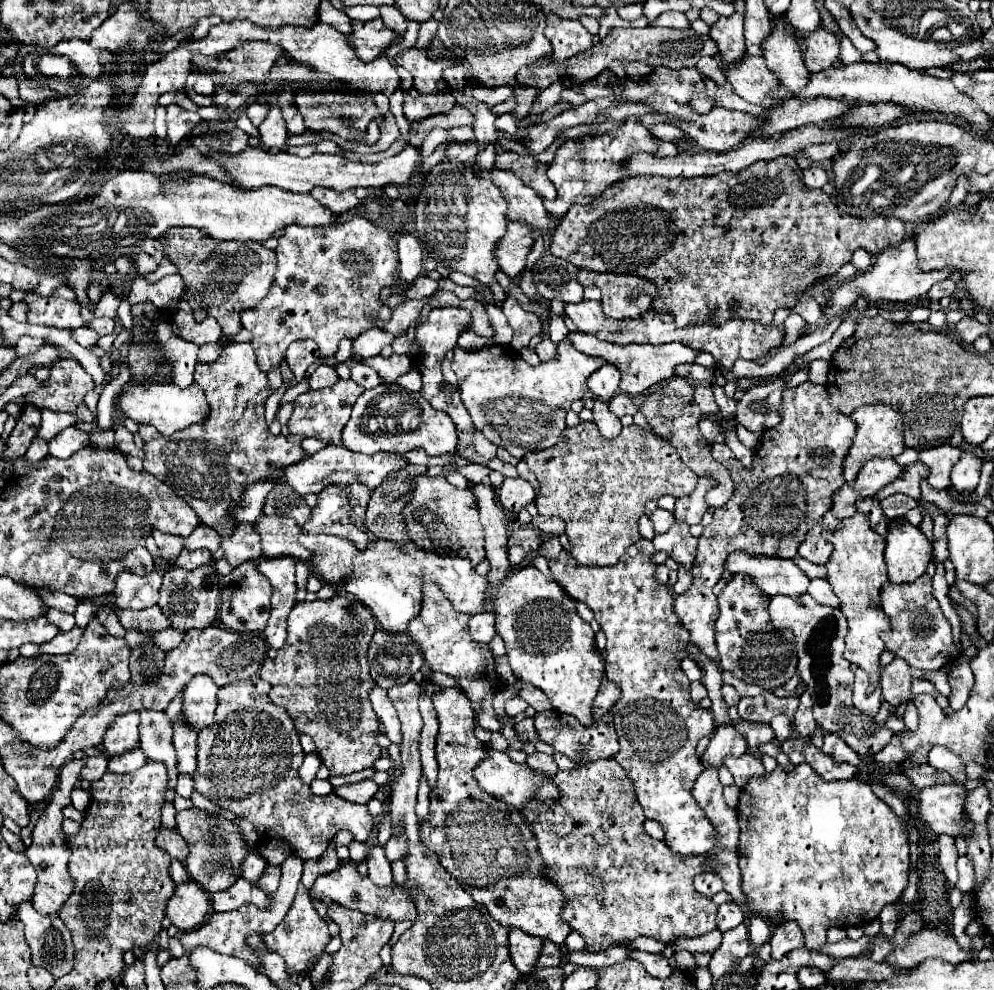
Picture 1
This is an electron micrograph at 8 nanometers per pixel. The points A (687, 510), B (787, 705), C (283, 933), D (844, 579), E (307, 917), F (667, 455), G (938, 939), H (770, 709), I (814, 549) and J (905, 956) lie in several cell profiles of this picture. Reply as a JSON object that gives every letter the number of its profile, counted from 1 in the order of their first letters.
{"A":1,"B":2,"C":3,"D":4,"E":3,"F":5,"G":6,"H":2,"I":7,"J":6}

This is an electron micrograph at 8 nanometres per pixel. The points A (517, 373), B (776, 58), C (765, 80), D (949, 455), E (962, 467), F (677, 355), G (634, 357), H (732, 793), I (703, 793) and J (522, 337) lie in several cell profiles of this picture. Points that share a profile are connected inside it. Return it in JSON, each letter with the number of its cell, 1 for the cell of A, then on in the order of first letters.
{"A":1,"B":2,"C":3,"D":4,"E":5,"F":6,"G":6,"H":7,"I":8,"J":9}

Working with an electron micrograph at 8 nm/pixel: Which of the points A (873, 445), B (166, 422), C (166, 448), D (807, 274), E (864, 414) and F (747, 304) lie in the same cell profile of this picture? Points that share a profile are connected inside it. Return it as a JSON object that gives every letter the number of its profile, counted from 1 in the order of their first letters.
{"A":1,"B":2,"C":3,"D":4,"E":1,"F":4}

